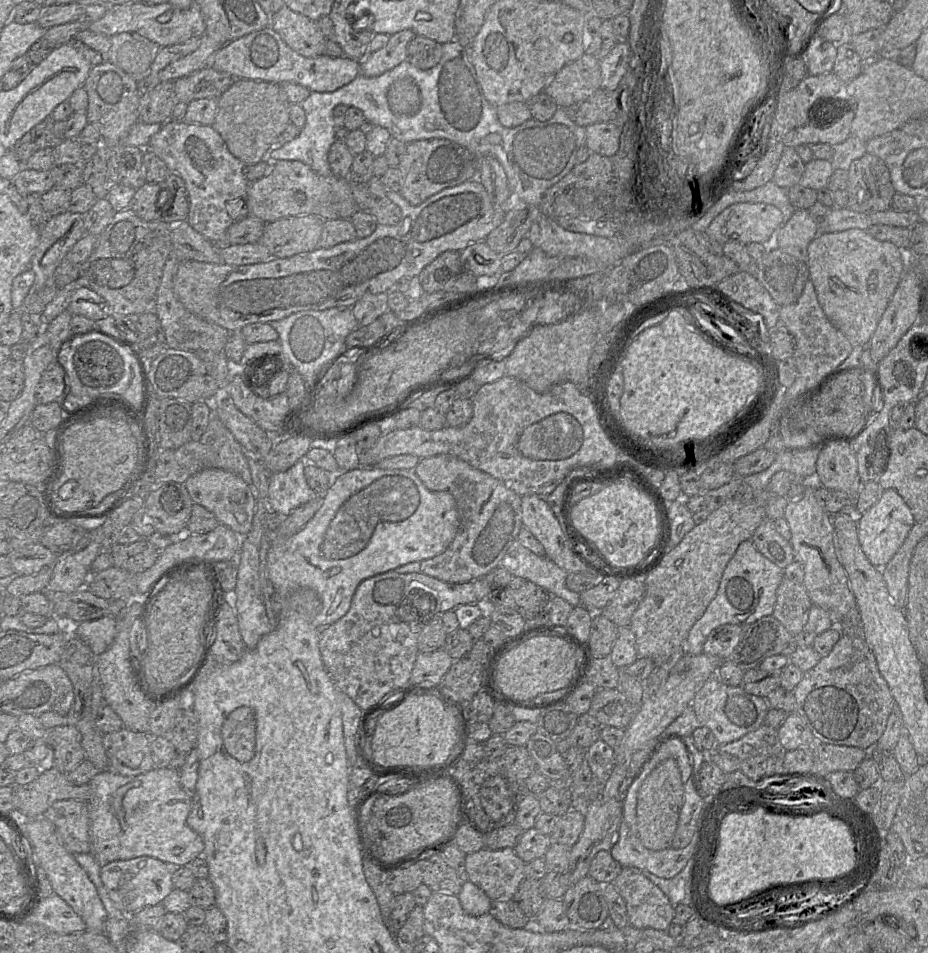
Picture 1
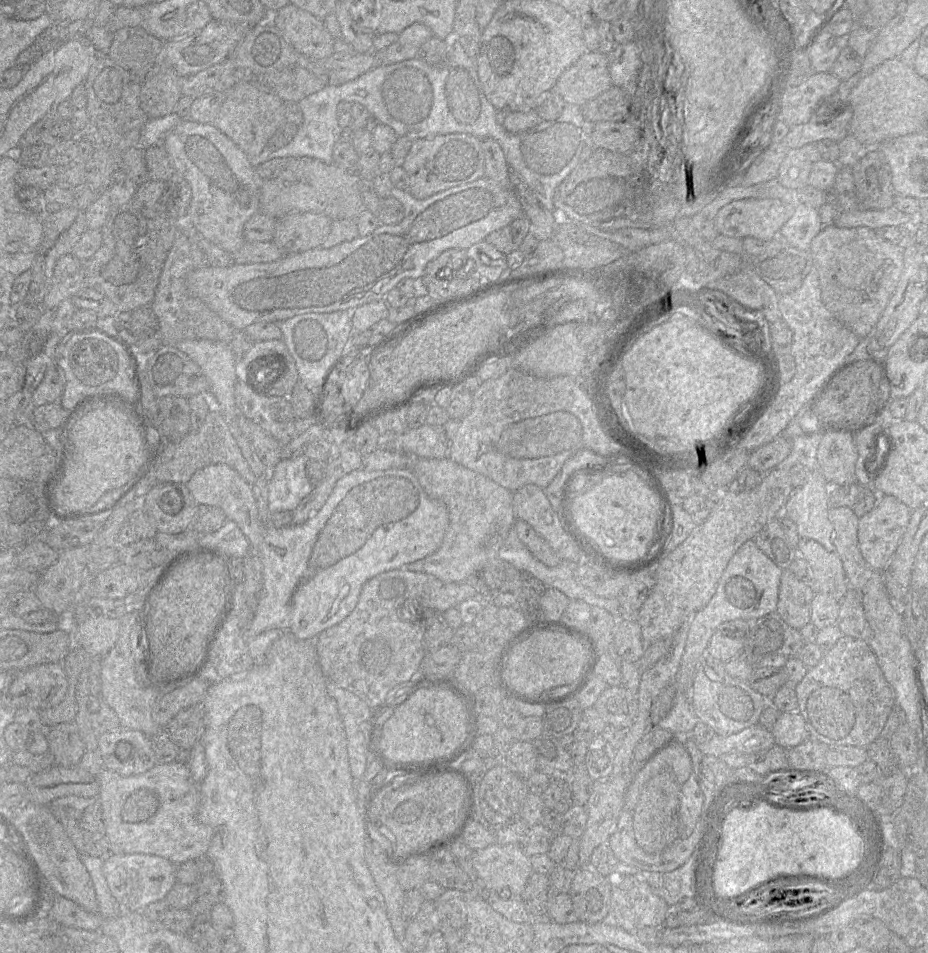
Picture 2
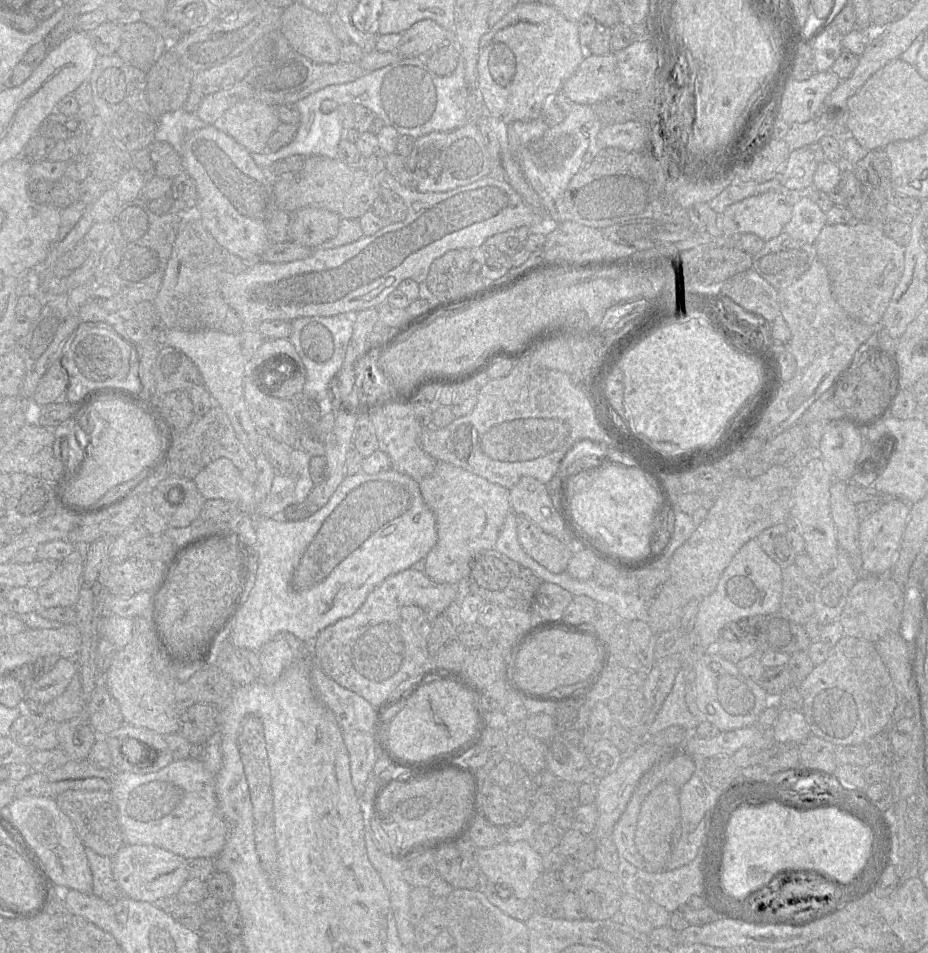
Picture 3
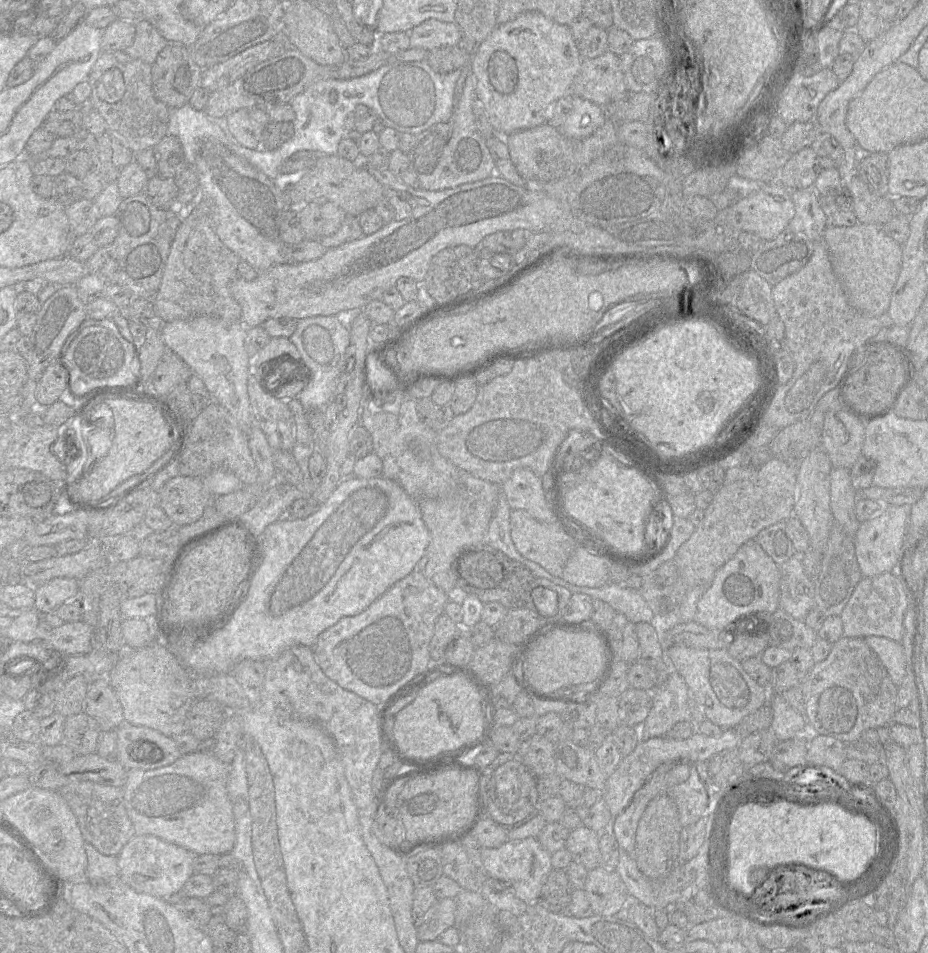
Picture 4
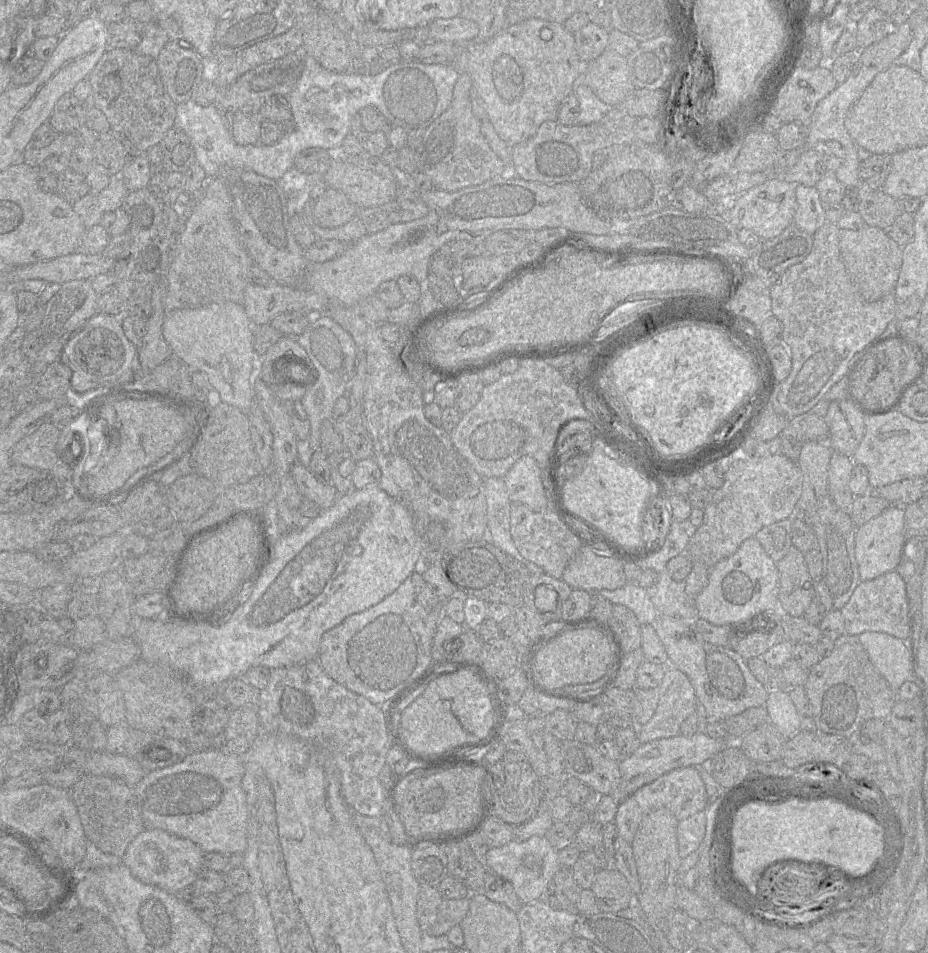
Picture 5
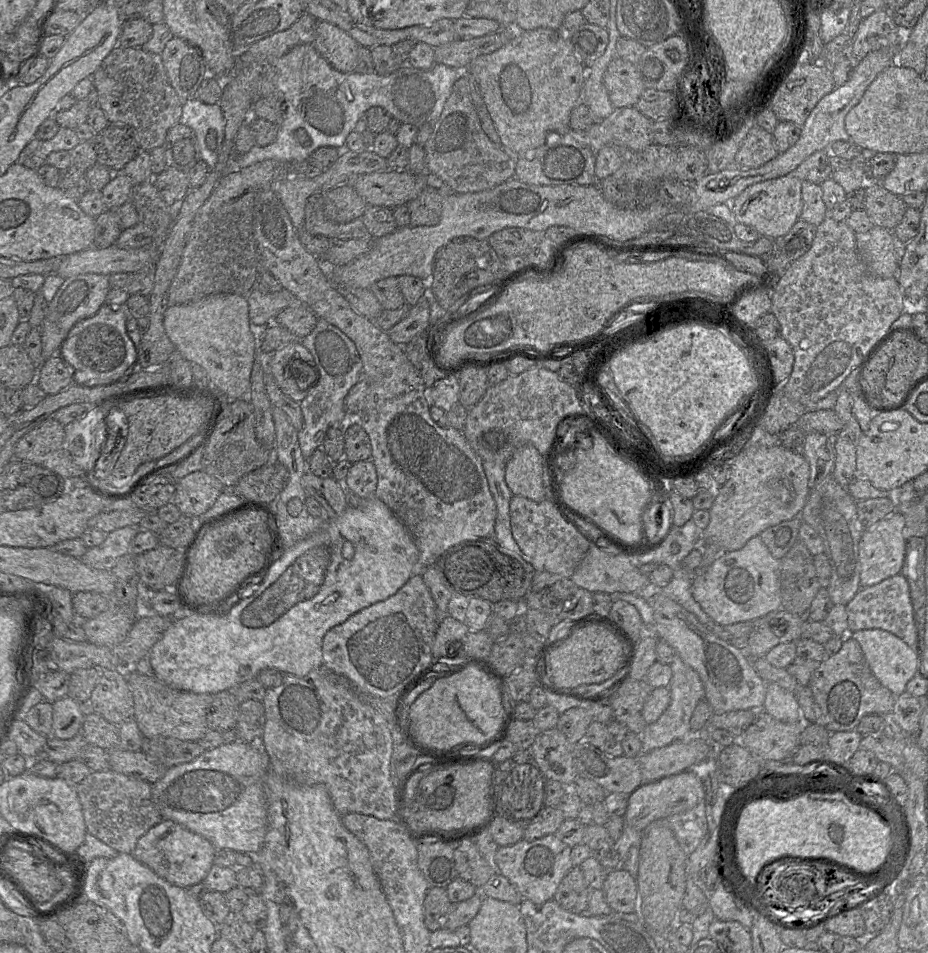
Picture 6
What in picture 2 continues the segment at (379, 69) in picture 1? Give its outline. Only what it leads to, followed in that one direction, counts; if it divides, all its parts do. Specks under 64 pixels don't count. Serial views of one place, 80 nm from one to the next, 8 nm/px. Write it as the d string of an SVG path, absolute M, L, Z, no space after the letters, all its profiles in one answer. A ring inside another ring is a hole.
M414 23L399 33L398 40L385 49L375 52L378 65L389 65L417 57L421 46L431 37L430 28Z

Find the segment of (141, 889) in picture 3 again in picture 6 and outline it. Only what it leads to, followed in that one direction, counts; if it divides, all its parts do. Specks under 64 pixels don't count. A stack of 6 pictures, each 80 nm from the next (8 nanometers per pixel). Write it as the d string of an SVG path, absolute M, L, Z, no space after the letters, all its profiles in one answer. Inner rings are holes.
M163 819L142 835L131 855L169 883L187 888L201 883L214 865L216 848L203 836Z

